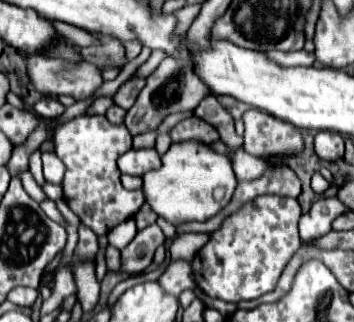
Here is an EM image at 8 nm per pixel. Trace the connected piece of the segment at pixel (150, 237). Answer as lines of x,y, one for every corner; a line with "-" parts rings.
152,224
144,230
140,230
134,240
122,250
120,258
120,272
126,272
130,276
144,272
144,268
152,262
152,256
160,244
164,244
166,236
158,228
158,224

